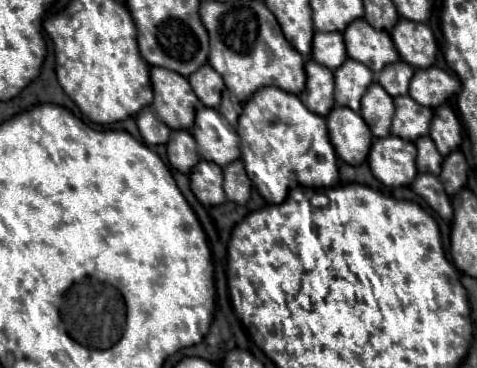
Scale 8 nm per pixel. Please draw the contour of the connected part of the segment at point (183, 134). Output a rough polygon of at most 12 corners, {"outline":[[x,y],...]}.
{"outline":[[189,130],[171,132],[167,158],[183,174],[199,162]]}

